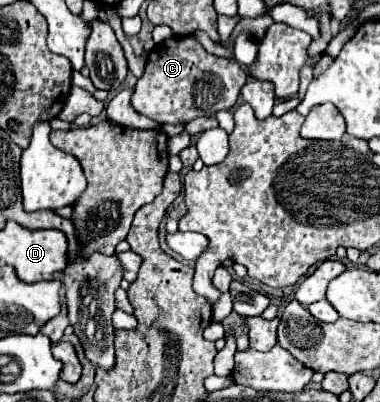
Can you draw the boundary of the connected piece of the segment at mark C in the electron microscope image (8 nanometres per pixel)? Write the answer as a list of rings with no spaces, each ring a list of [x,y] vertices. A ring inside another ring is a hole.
[[[172,35],[166,41],[158,43],[150,53],[148,53],[148,63],[144,75],[138,79],[132,95],[132,107],[154,119],[156,123],[188,123],[196,117],[212,117],[216,111],[230,109],[234,107],[242,85],[246,83],[246,71],[242,69],[240,63],[234,59],[220,59],[208,51],[204,51],[202,45],[190,45],[190,43],[200,43],[192,35]]]

